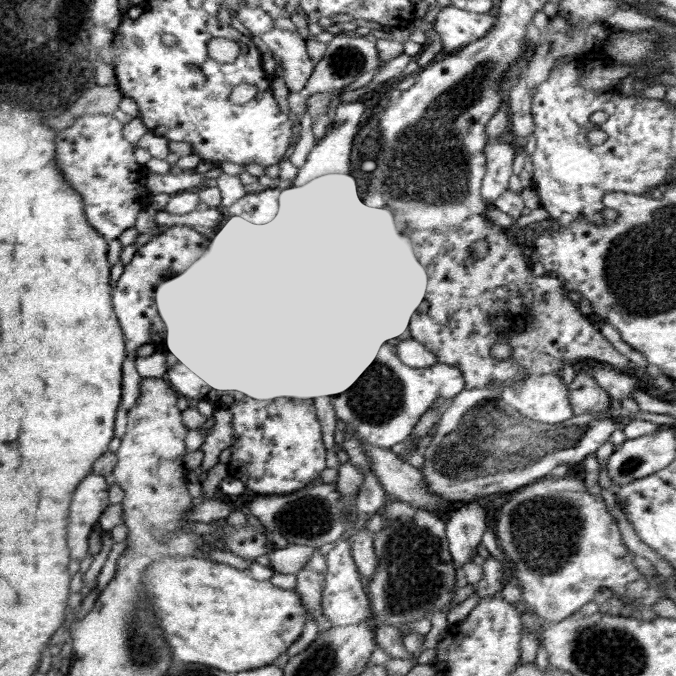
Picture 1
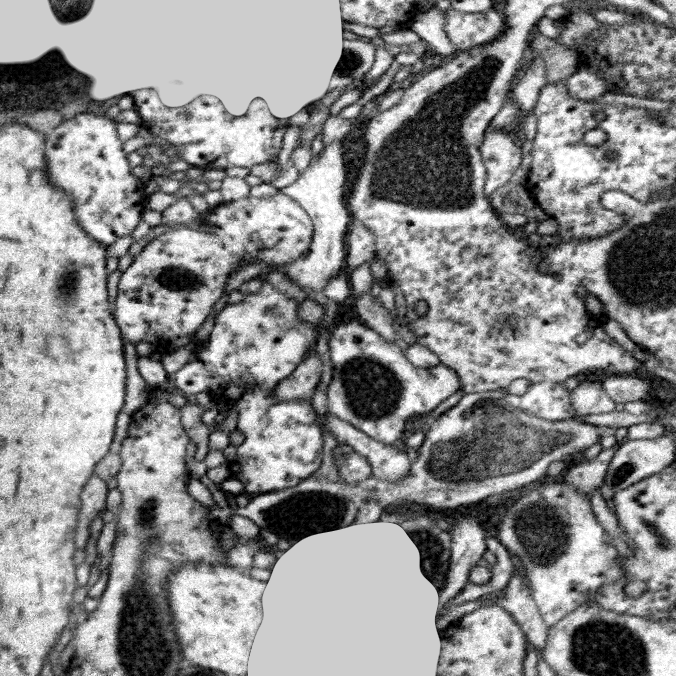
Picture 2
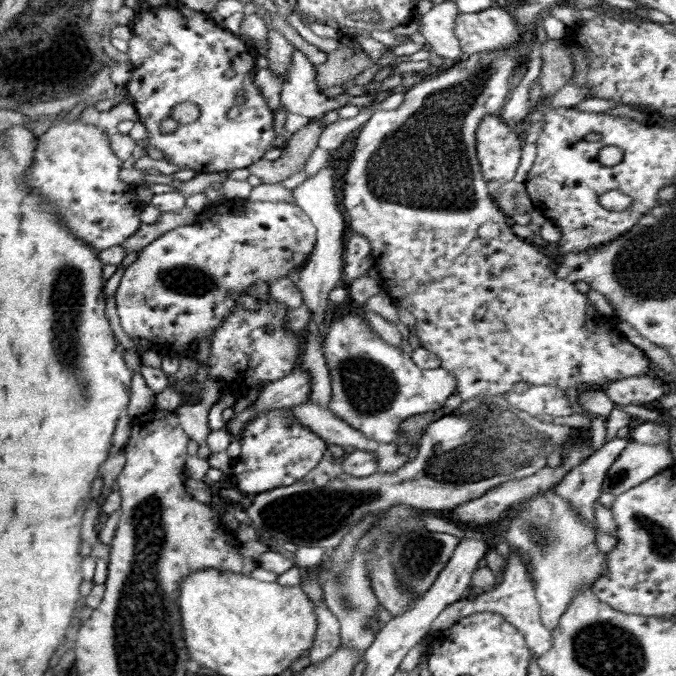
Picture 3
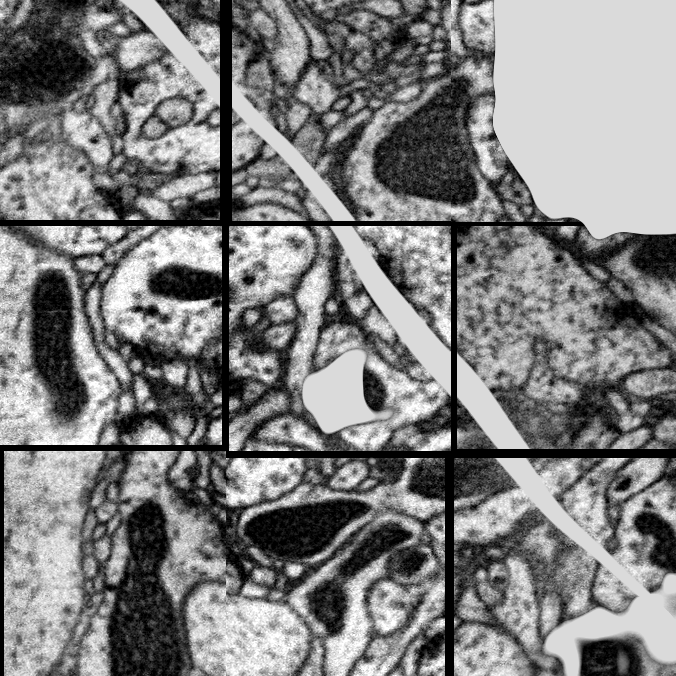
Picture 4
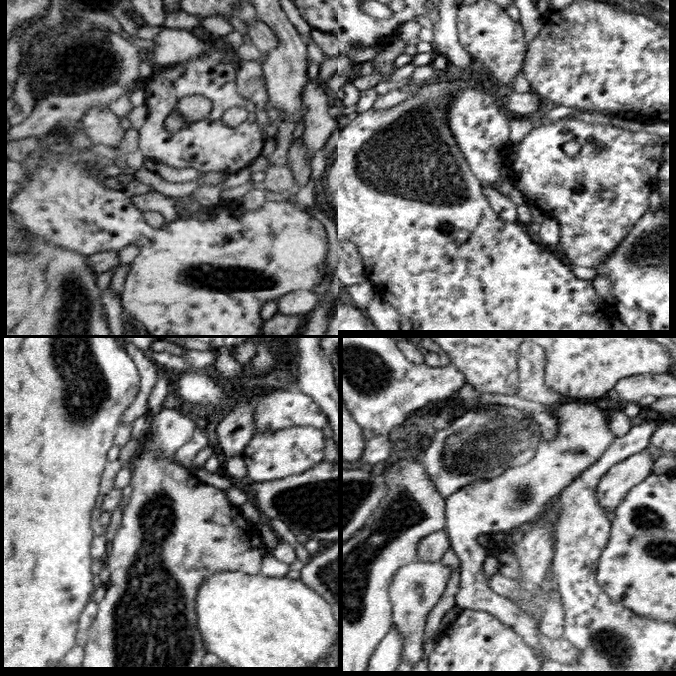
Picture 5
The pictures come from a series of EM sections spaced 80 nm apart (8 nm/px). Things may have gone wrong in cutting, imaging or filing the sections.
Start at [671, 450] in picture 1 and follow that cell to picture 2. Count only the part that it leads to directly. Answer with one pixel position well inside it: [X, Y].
[635, 461]

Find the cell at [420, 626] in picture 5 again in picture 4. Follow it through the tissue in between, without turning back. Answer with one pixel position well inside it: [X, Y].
[391, 604]

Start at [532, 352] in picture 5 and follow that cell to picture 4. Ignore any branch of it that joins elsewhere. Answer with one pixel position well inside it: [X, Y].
[543, 386]

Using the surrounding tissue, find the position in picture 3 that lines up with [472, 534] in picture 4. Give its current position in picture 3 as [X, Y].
[475, 522]

